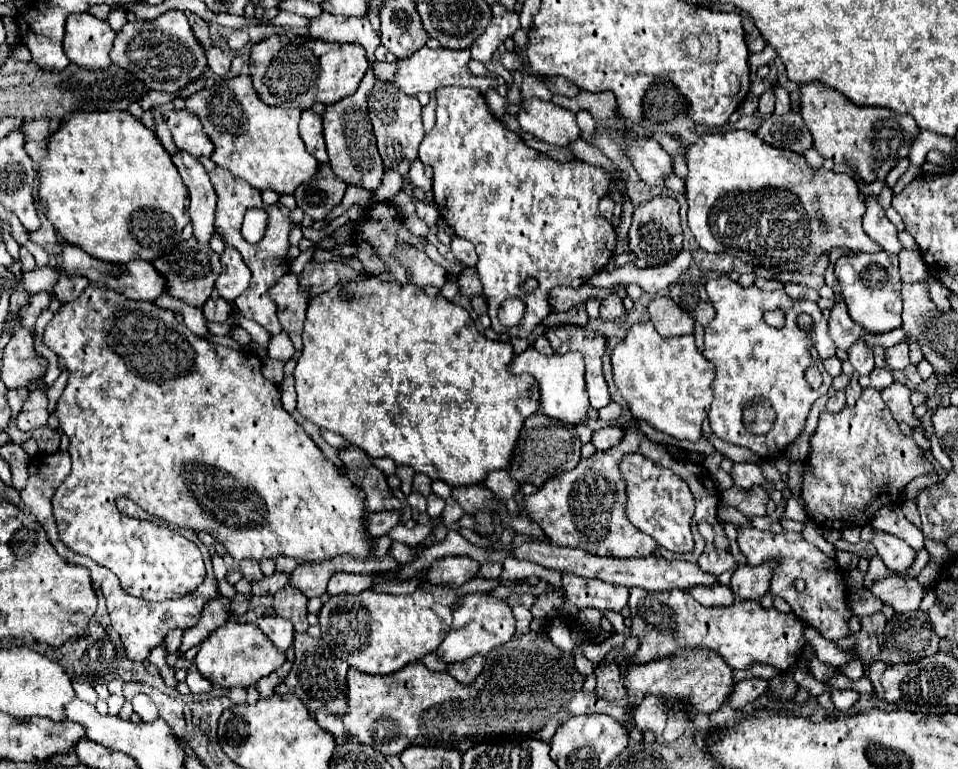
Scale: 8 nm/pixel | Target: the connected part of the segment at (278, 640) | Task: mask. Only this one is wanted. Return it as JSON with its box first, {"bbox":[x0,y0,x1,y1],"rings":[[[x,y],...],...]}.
{"bbox":[257,615,293,651],"rings":[[[263,615],[257,619],[257,627],[275,643],[277,649],[287,651],[289,645],[293,643],[293,625],[289,625],[289,621],[285,621],[283,617],[275,617],[275,615]]]}

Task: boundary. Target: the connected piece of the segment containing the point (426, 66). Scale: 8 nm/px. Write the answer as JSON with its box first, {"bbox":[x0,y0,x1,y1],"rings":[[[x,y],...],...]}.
{"bbox":[373,47,497,95],"rings":[[[423,47],[423,49],[419,49],[417,53],[413,53],[413,55],[407,57],[407,59],[399,59],[399,61],[395,61],[395,63],[375,63],[373,69],[375,69],[375,73],[377,73],[377,79],[399,83],[401,91],[405,91],[407,95],[417,95],[417,93],[421,93],[421,91],[433,93],[435,89],[439,89],[439,87],[443,87],[443,85],[473,87],[473,89],[477,89],[477,91],[481,91],[481,93],[485,93],[491,85],[497,87],[497,81],[491,79],[491,77],[475,77],[475,75],[471,75],[469,69],[467,69],[469,59],[471,59],[469,49],[453,51],[453,49],[443,49],[443,47],[437,47],[437,49]]]}

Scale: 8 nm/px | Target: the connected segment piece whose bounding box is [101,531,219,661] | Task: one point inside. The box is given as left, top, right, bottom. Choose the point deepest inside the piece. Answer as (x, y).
(141, 625)

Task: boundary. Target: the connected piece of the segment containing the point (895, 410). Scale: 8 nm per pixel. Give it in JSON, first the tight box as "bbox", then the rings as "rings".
{"bbox":[881,383,923,433],"rings":[[[893,383],[893,385],[889,385],[887,389],[881,391],[881,397],[883,397],[883,401],[887,403],[887,407],[891,409],[893,417],[895,417],[899,423],[903,421],[903,423],[907,423],[911,429],[923,433],[921,421],[919,421],[919,419],[915,417],[915,413],[913,413],[911,391],[909,391],[905,385]]]}

